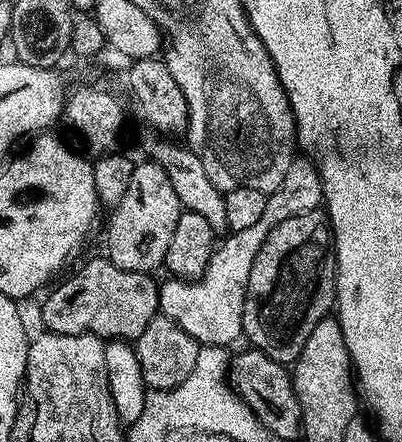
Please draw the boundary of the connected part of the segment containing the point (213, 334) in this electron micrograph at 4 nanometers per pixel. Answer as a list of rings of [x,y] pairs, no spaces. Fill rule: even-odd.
[[[294,157],[291,168],[287,168],[287,176],[283,176],[283,184],[279,184],[277,191],[268,195],[263,216],[259,216],[259,220],[256,224],[251,224],[251,228],[232,231],[228,235],[230,238],[214,249],[201,278],[186,280],[170,277],[169,282],[160,283],[160,313],[179,324],[179,328],[183,328],[183,332],[190,334],[201,346],[228,347],[229,342],[240,339],[245,285],[251,276],[251,264],[255,264],[255,256],[263,240],[267,240],[267,236],[283,220],[318,209],[322,202],[320,169],[308,157]]]

